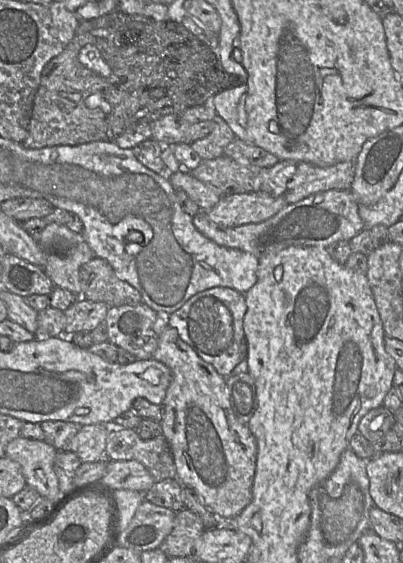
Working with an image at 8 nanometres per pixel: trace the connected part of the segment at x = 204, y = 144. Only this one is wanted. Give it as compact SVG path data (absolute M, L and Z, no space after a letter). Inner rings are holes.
M218 115L212 120L213 130L204 138L190 144L202 160L212 160L223 155L224 148L233 141L236 136L228 124Z

